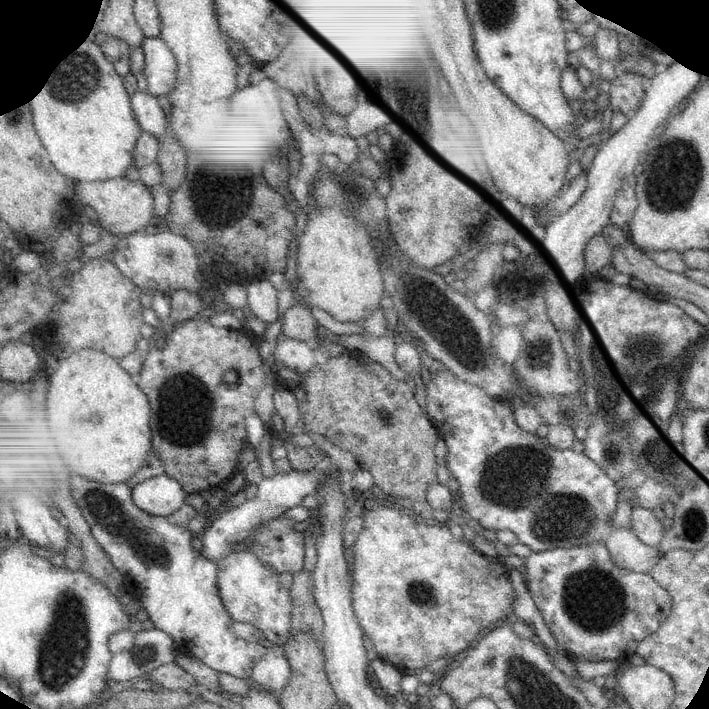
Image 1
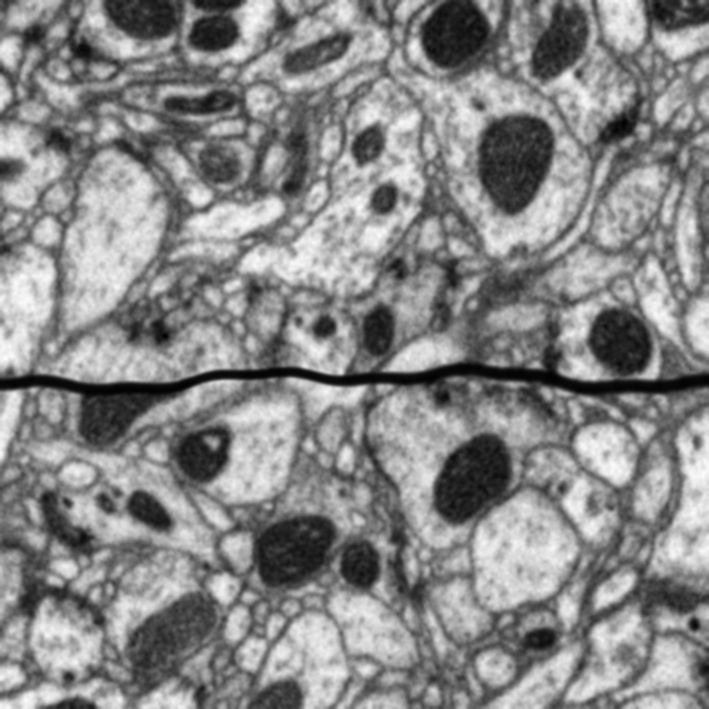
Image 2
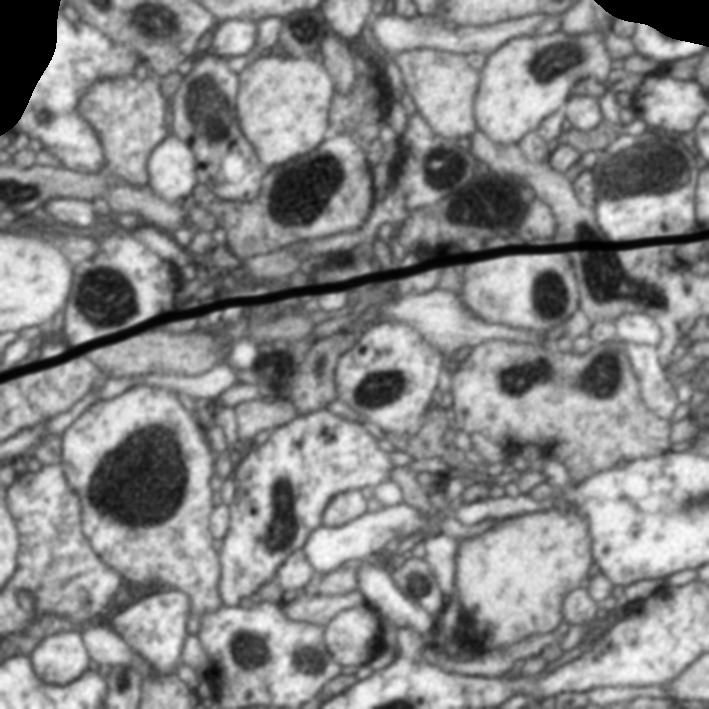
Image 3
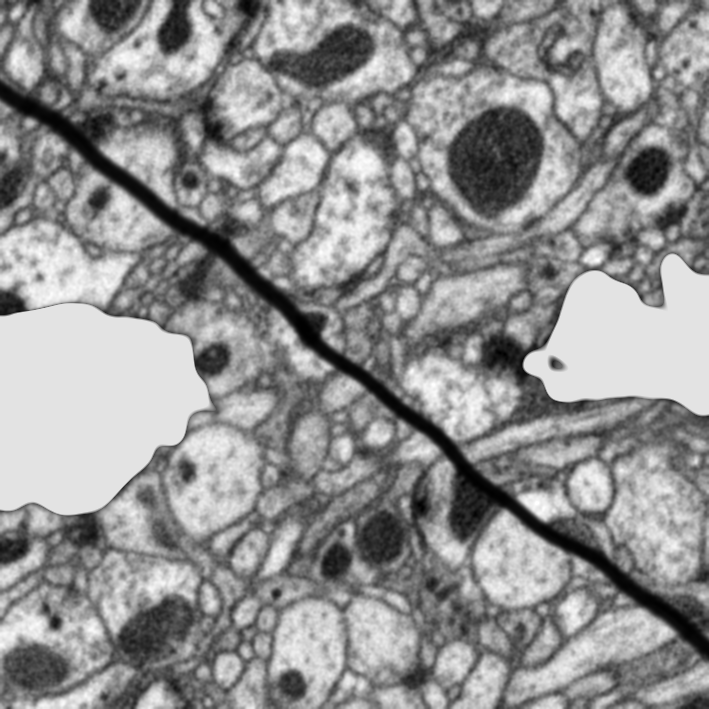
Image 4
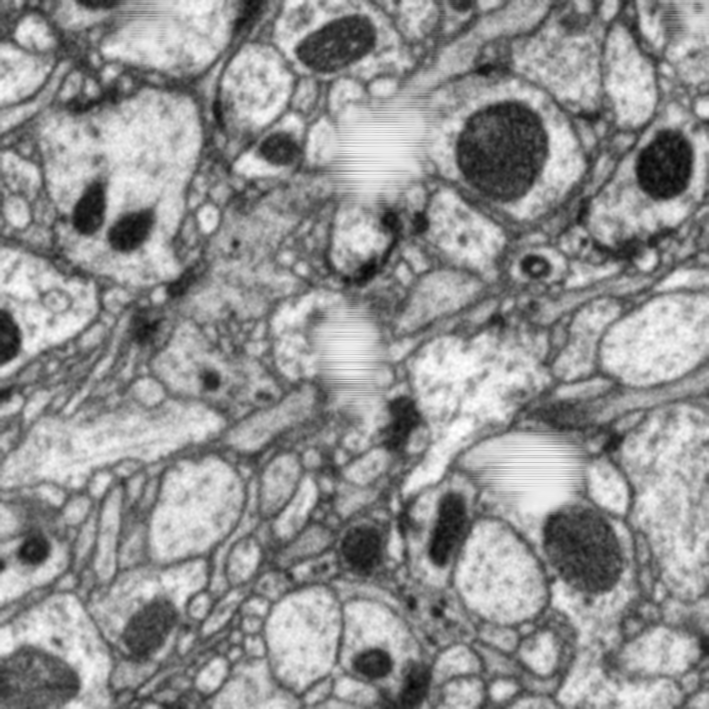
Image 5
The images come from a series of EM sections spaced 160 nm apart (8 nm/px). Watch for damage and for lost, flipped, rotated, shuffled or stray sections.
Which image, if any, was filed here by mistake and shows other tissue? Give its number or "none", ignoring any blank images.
none

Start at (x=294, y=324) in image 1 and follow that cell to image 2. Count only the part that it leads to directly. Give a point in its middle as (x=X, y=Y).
(x=330, y=431)

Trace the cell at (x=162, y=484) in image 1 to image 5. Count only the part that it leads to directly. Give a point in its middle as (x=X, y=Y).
(x=604, y=485)

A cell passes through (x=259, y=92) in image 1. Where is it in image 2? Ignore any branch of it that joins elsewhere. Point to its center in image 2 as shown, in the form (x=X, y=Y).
(x=223, y=586)

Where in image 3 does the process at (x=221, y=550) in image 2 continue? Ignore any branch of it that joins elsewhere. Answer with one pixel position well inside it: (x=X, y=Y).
(x=539, y=222)

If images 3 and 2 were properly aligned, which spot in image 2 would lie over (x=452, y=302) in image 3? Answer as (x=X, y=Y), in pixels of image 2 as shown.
(x=277, y=425)

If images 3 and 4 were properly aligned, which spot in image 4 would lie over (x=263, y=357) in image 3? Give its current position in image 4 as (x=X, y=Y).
(x=423, y=317)

